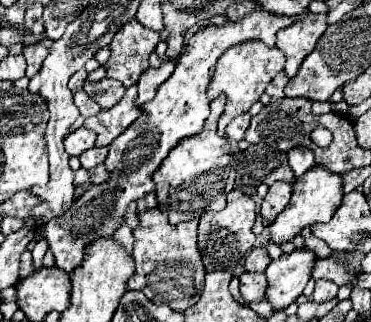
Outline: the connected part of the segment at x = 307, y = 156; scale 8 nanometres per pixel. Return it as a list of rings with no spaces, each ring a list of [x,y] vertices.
[[[295,147],[287,153],[287,157],[289,157],[289,167],[295,171],[295,177],[301,177],[305,171],[309,171],[315,165],[315,157],[311,149]]]

